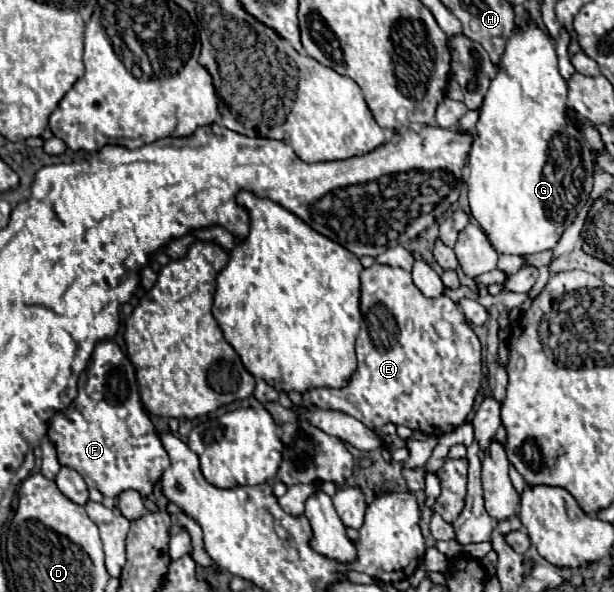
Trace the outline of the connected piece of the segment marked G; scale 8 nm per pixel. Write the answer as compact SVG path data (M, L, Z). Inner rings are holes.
M523 16L521 26L513 28L507 38L497 74L479 108L475 140L469 152L469 170L471 216L481 224L493 248L501 254L523 256L553 248L593 188L591 146L587 146L581 130L567 120L567 82L557 68L555 44L529 16Z

